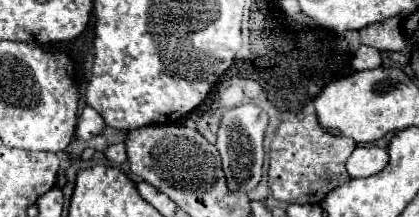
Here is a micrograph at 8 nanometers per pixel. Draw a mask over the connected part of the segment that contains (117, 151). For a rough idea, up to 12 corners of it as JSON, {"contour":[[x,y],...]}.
{"contour":[[124,144],[108,146],[104,152],[110,162],[126,160]]}

